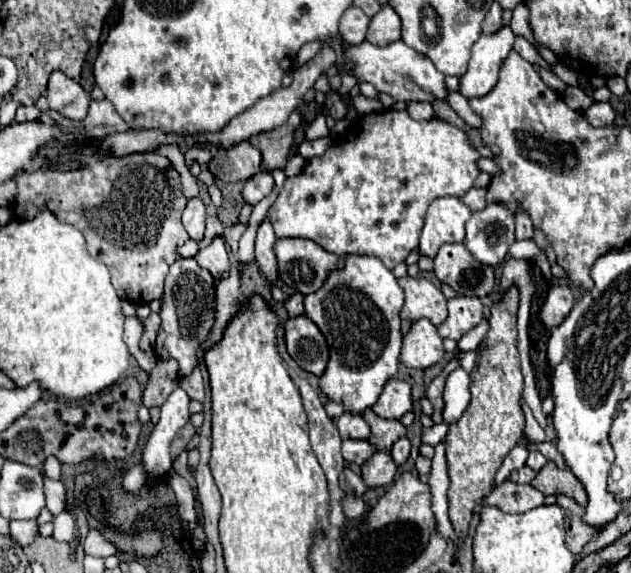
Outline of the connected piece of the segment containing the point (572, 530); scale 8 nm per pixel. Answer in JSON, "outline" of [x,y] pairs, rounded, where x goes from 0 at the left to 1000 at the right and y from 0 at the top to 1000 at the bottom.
{"outline":[[[886,862],[883,880],[895,890],[895,925],[899,925],[899,953],[908,967],[921,967],[927,949],[949,928],[949,921],[924,911],[927,887],[918,883],[908,869]]]}

